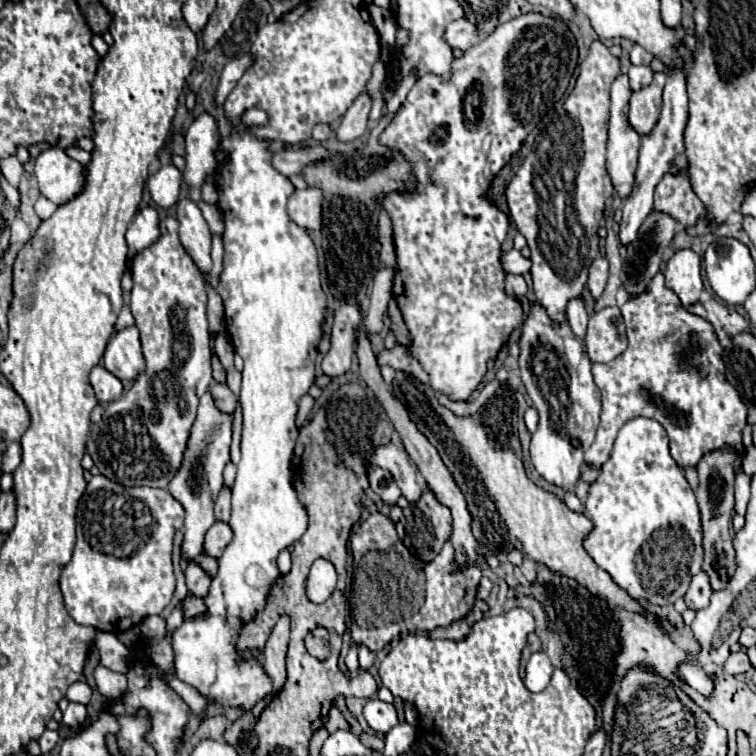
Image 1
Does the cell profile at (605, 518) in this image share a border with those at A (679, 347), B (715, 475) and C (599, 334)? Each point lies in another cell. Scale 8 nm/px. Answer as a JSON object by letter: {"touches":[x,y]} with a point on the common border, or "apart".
{"A":{"touches":[661,426]},"B":{"touches":[698,508]},"C":"apart"}

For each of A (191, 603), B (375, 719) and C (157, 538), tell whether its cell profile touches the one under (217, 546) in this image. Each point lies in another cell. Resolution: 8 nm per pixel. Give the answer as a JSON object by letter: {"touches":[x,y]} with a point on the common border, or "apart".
{"A":"apart","B":"apart","C":"apart"}

